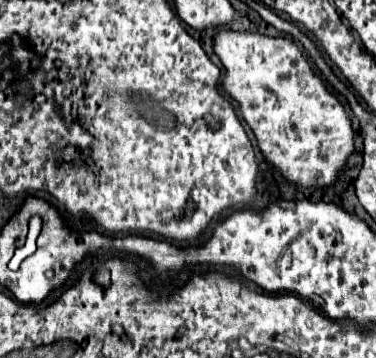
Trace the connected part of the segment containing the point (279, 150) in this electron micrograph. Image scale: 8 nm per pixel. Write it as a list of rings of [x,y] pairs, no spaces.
[[[218,30],[214,36],[214,52],[220,58],[226,74],[222,88],[238,102],[246,124],[258,140],[258,148],[290,184],[300,188],[332,186],[346,168],[348,156],[354,152],[354,128],[340,100],[326,88],[324,80],[312,70],[310,60],[300,52],[292,38],[270,38],[256,32]]]

